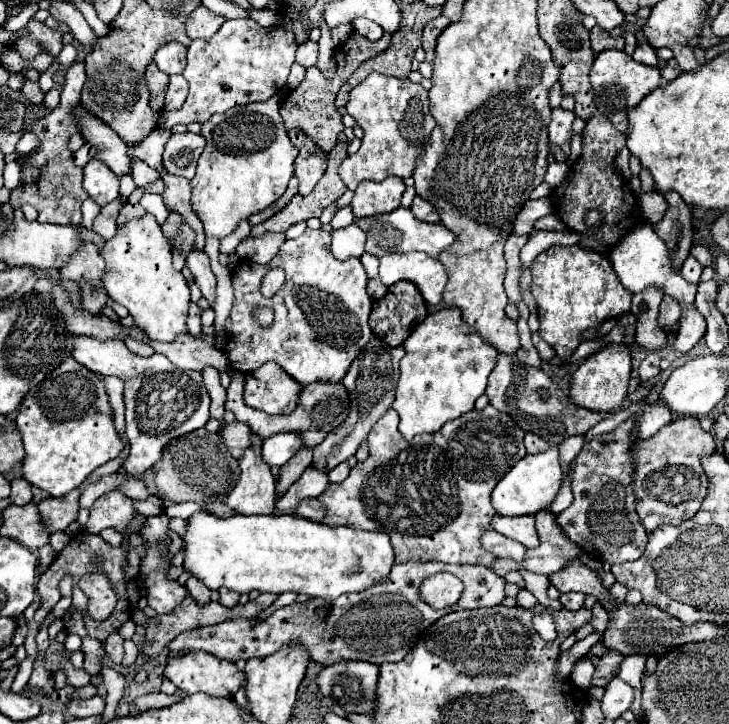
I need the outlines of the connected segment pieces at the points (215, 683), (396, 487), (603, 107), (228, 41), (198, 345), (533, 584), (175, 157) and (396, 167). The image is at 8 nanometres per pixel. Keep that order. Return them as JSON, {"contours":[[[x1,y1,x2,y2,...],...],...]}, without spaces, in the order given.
{"contours":[[[189,652,181,658,171,658,165,666,165,676,187,694,203,692,215,698,233,698,237,690,245,684,245,674,231,662,221,662,219,658,213,658,209,652]],[[491,404,447,422,435,434,415,436,411,442,399,434,397,424,399,416,395,410,383,414,367,436,369,456,363,462,357,462,341,484,329,484,329,488,317,498,327,512,323,522,327,526,351,526,355,530,385,530,391,536,395,562,399,564,407,560,437,560,449,564,489,566,495,556,483,550,479,538,485,530,491,530,489,522,495,516,491,492,509,468,525,456,525,432,513,422,513,418,509,418,509,414,499,412]],[[605,50,605,52,599,52,593,62,591,86,595,92,595,104,597,104,599,112,605,114,619,132,625,134,627,124,629,124,627,112,633,110,647,94,651,94,655,88,661,86,661,70,657,66,639,64,631,56,627,56,625,52]],[[253,18,227,20,219,28,219,32,211,36,211,40,193,40,191,42,189,54,187,54,187,68,183,72,183,76,189,82,189,96,187,96,185,104,181,106,181,110,177,110,173,114,161,112,157,126,171,128,175,124,191,124,191,122,203,124,215,112,225,112,237,104,263,102,263,100,271,98,273,94,277,94,285,86,287,76,289,76,287,68,291,68,291,64,295,62,295,50,297,50,297,42,295,42,293,30,283,30,281,26,263,28]],[[189,332,181,334,175,342,161,343,150,340,149,344,156,353,171,358,177,368,189,368,197,372,205,368,217,368,219,372,229,370,229,358,221,350,217,350,203,338,191,336]],[[521,572,521,574,525,578,527,590,537,598,539,604,543,604,543,606,553,608,554,610,560,610,563,607,559,600,552,600,547,596,547,588,549,588,547,576,541,576,541,574,525,574,525,572]],[[191,132,173,134,165,144,163,152,163,162,167,172,191,180,195,176,197,160,203,148,205,148,205,138,201,134,191,134]],[[377,72,369,74,369,78,351,90,351,98,345,108,347,114,351,114,363,128,365,136,361,140,361,148,347,156,339,166,339,176,349,190,355,190,361,180,381,182,387,176,411,176,415,160,435,128,427,100,427,90,421,84,415,84,409,78,391,78]]]}

